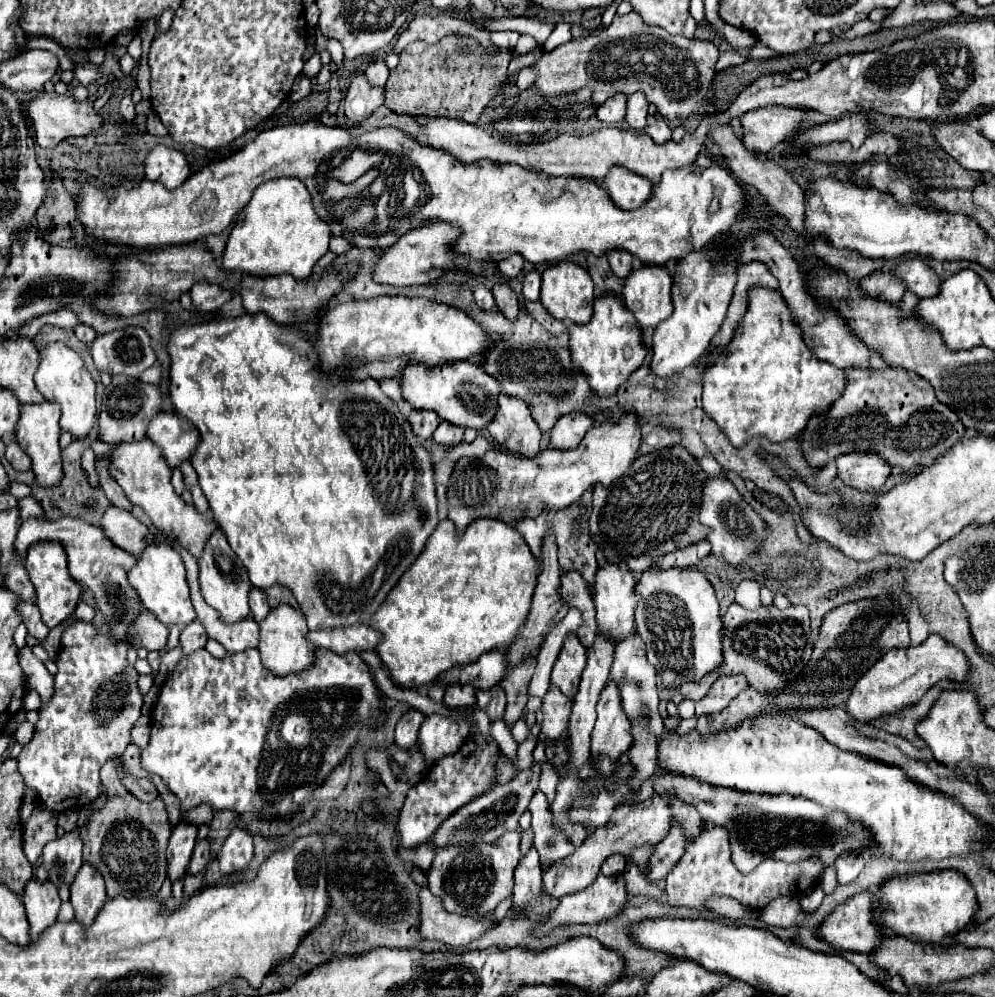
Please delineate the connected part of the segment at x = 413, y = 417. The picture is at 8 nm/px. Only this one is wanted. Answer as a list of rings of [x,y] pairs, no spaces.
[[[412,411],[408,421],[412,425],[412,431],[424,441],[424,439],[430,439],[432,433],[436,431],[440,417],[434,411]]]

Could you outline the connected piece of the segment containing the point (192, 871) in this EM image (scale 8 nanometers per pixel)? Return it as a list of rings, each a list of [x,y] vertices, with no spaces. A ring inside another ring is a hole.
[[[202,839],[202,841],[198,841],[196,847],[194,847],[194,855],[192,855],[192,861],[190,861],[190,867],[188,867],[188,875],[198,875],[198,873],[202,873],[210,863],[212,863],[210,843],[208,843],[206,839]]]

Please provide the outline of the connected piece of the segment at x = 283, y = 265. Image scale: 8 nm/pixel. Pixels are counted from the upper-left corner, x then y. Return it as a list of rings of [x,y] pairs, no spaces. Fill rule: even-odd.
[[[296,177],[268,179],[254,189],[250,203],[240,213],[228,237],[222,267],[226,271],[244,271],[256,277],[288,273],[296,281],[306,281],[316,261],[328,251],[328,241],[330,229],[326,221],[316,215],[304,183]]]

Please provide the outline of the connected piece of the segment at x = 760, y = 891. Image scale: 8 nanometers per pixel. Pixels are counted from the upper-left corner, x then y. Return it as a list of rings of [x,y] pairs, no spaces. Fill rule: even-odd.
[[[706,827],[702,829],[686,847],[684,855],[676,861],[672,873],[666,877],[666,887],[663,903],[676,907],[688,907],[696,911],[710,911],[708,899],[728,895],[738,899],[746,907],[764,909],[778,897],[792,897],[800,899],[808,891],[812,891],[820,875],[824,871],[824,861],[820,857],[806,857],[796,863],[784,863],[784,861],[768,861],[762,863],[754,873],[740,875],[738,869],[734,869],[734,863],[730,859],[730,843],[728,833],[722,827]]]

